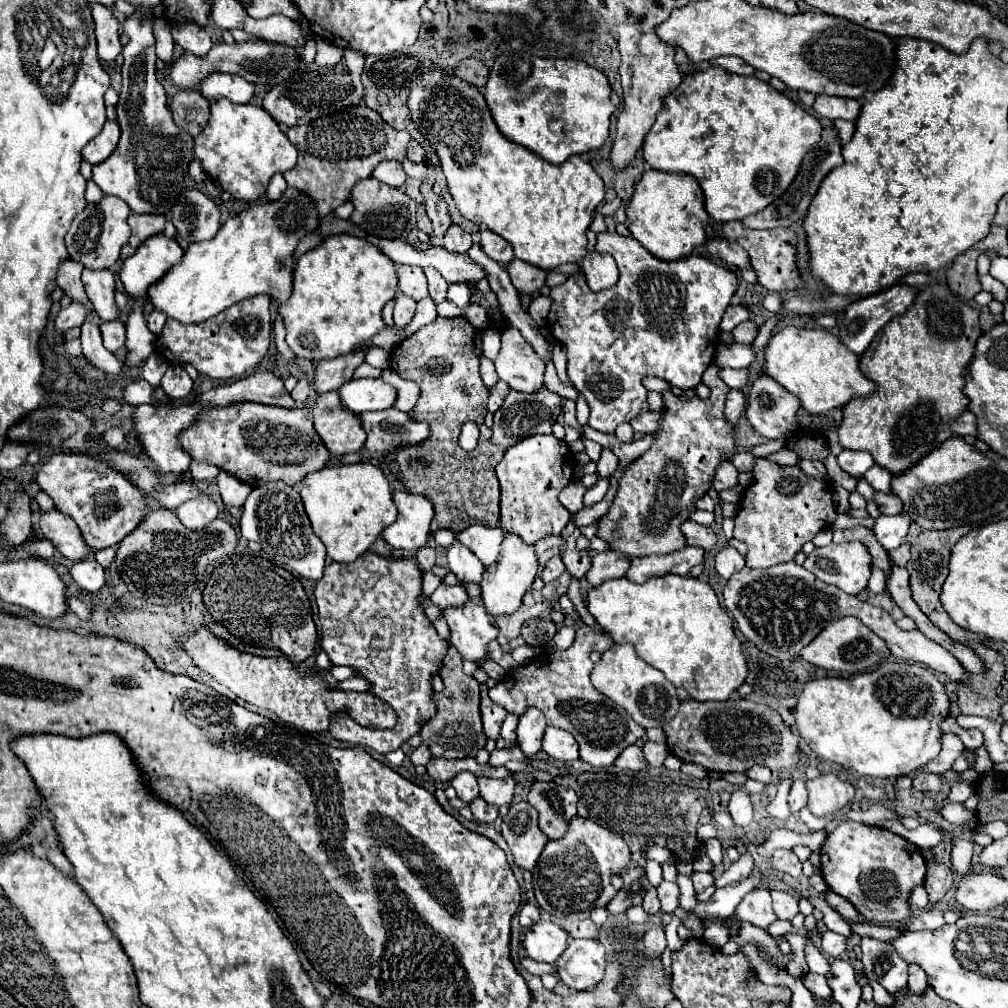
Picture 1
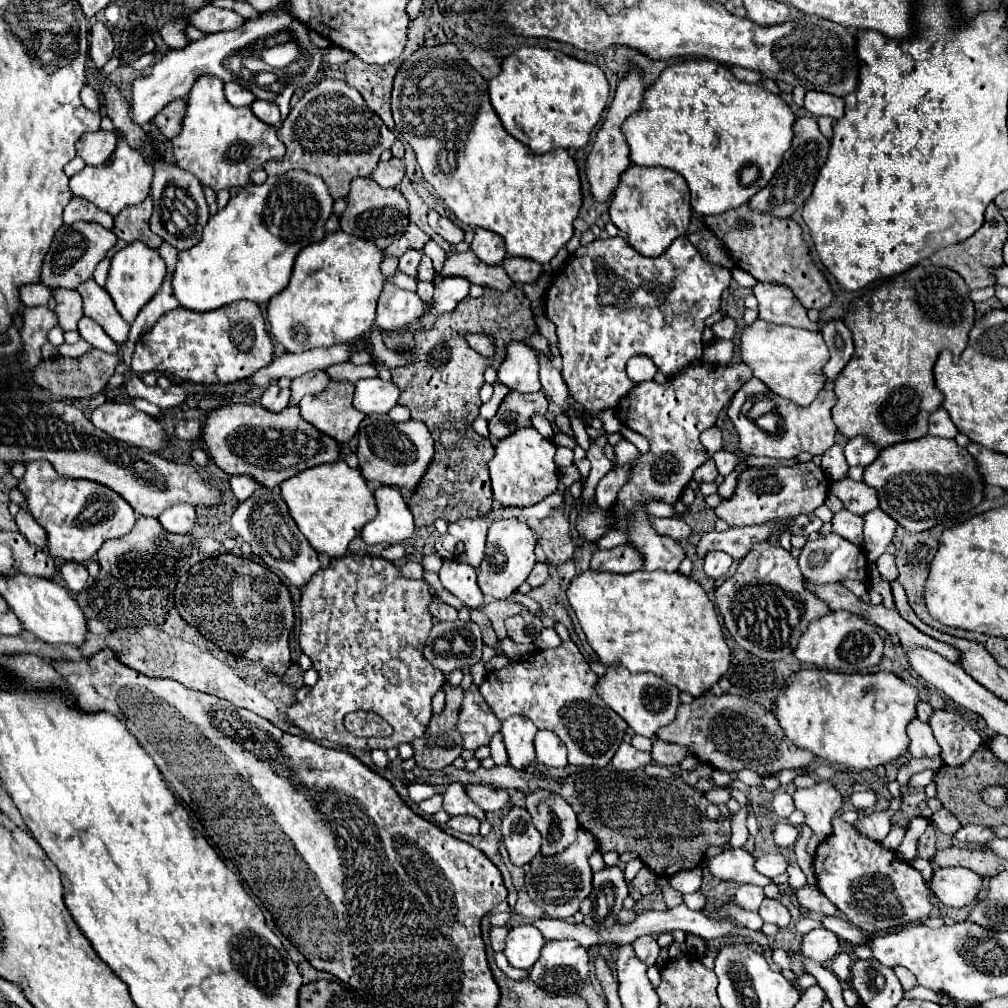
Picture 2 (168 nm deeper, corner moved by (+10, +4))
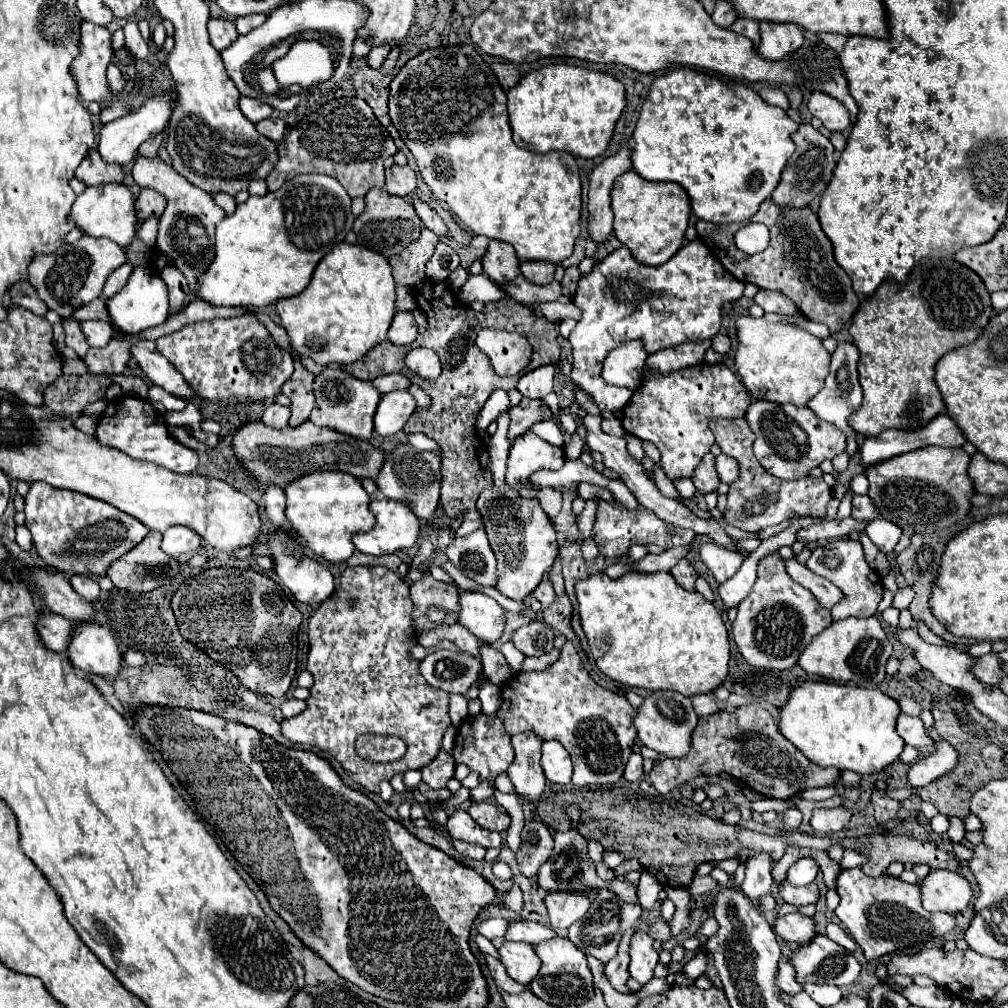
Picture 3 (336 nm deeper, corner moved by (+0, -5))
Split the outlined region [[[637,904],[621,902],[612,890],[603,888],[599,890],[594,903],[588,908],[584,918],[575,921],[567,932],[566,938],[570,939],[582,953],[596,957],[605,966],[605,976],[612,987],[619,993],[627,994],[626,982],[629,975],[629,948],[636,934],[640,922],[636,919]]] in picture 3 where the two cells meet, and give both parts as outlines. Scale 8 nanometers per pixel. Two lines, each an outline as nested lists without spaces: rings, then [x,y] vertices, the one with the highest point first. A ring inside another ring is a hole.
[[[603,888],[599,890],[594,903],[588,908],[584,918],[575,921],[567,932],[566,938],[570,939],[582,953],[596,957],[598,961],[606,966],[614,956],[617,955],[617,947],[620,938],[626,930],[635,930],[640,922],[636,919],[636,910],[639,913],[637,904],[621,902],[612,890]]]
[[[626,930],[620,938],[619,945],[617,947],[617,955],[610,960],[605,966],[605,976],[612,987],[619,991],[619,993],[627,994],[626,982],[629,975],[629,948],[636,934],[635,930]]]

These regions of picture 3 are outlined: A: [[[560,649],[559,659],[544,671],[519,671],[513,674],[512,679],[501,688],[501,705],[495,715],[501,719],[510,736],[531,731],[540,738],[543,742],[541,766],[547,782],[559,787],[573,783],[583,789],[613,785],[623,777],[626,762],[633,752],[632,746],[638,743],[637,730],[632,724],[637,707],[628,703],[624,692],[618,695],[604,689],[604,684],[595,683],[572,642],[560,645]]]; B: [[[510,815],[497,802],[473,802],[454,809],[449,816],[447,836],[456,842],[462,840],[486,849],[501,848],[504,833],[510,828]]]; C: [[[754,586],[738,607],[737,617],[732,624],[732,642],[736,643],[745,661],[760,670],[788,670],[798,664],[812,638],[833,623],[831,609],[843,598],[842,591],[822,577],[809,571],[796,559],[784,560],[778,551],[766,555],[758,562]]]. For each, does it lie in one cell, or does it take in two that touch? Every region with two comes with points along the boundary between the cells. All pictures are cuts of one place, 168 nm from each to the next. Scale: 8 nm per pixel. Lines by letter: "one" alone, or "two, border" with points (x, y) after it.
A: two, border (542, 741), (555, 739), (564, 747), (572, 761), (572, 782)
B: two, border (466, 806), (466, 811), (481, 826), (486, 829), (497, 830), (503, 835)
C: two, border (785, 560), (786, 571), (799, 584), (806, 587), (819, 604), (830, 610)

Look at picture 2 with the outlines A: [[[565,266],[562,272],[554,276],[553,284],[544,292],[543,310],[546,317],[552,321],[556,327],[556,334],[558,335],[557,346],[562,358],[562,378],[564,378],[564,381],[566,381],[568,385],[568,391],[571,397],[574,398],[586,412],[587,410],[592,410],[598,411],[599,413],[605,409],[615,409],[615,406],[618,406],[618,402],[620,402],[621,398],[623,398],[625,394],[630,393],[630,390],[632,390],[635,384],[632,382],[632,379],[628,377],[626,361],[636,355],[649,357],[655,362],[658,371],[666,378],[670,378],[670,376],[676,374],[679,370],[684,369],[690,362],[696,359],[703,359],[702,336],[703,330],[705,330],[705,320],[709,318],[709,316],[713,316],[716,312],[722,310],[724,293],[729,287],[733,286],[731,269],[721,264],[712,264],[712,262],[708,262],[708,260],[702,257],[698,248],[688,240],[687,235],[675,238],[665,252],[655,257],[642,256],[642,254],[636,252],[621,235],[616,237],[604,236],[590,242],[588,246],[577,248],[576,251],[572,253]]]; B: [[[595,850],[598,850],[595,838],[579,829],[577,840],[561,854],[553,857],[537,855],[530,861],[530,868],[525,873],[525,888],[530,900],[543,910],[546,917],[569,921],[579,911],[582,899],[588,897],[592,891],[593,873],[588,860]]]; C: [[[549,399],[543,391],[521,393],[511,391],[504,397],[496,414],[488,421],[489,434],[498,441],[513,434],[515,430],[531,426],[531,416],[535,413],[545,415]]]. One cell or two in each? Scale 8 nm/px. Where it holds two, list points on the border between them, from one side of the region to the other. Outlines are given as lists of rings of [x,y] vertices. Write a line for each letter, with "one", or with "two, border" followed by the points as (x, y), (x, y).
A: one
B: one
C: one

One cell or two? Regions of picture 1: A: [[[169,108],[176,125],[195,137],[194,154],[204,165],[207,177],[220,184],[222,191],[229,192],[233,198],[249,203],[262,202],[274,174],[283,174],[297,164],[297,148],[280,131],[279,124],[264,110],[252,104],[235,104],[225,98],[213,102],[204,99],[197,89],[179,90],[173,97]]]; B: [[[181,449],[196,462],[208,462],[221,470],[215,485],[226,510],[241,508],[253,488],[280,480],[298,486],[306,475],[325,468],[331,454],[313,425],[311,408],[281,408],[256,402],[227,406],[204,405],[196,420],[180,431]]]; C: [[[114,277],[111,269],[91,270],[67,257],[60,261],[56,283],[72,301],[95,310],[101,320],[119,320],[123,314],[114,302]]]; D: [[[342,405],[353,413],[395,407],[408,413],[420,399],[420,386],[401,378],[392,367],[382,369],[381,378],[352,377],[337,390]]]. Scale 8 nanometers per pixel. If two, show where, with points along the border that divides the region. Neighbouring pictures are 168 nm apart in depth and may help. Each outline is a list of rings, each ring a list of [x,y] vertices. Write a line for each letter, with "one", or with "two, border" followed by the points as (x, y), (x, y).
A: two, border (212, 102), (209, 106), (209, 119), (195, 137)
B: two, border (221, 471), (227, 471), (245, 481), (252, 489)
C: two, border (84, 267), (81, 271), (80, 279), (85, 295), (93, 309)
D: two, border (381, 376), (396, 390), (393, 406)

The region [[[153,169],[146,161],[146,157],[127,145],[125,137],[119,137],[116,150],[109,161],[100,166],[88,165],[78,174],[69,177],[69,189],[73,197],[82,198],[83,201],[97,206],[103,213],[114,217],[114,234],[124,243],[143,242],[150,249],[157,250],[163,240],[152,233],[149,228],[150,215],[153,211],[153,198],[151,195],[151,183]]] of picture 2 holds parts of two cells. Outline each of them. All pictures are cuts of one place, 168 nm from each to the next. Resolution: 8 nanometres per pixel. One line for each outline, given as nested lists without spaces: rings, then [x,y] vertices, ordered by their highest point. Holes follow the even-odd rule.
[[[120,136],[109,161],[96,167],[86,165],[78,174],[69,177],[69,189],[73,197],[82,198],[83,201],[97,206],[103,213],[110,214],[110,217],[118,217],[123,208],[140,204],[151,195],[152,180],[153,169],[147,163],[146,157],[139,150],[131,149],[125,137]]]
[[[152,195],[146,197],[140,204],[123,208],[118,217],[114,217],[114,234],[124,243],[143,242],[150,249],[157,250],[163,240],[152,233],[149,228],[150,215],[153,211]]]

